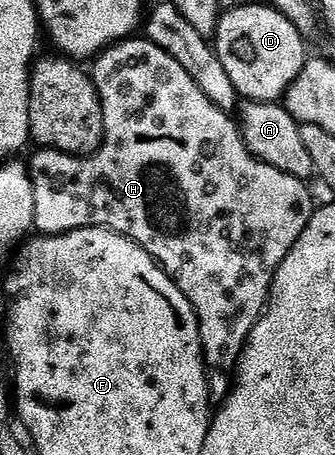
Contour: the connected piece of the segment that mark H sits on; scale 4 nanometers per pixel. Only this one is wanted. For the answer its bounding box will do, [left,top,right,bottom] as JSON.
[29,36,313,400]

